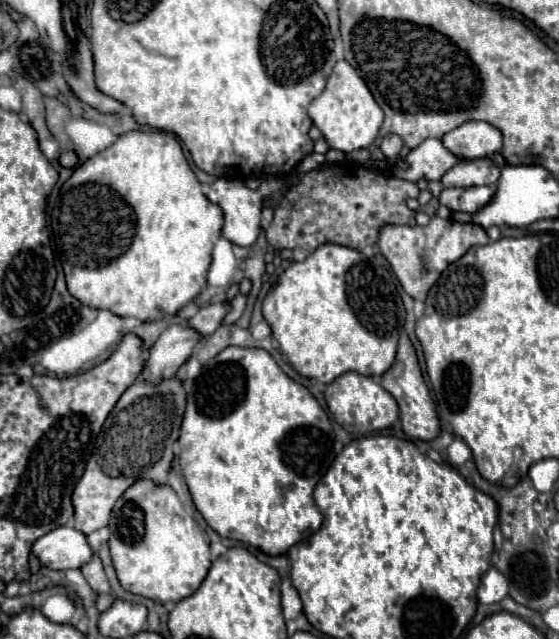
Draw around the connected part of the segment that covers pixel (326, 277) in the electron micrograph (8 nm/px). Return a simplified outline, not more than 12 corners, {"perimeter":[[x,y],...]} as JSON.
{"perimeter":[[384,258],[292,262],[262,314],[300,376],[380,378],[406,318]]}

